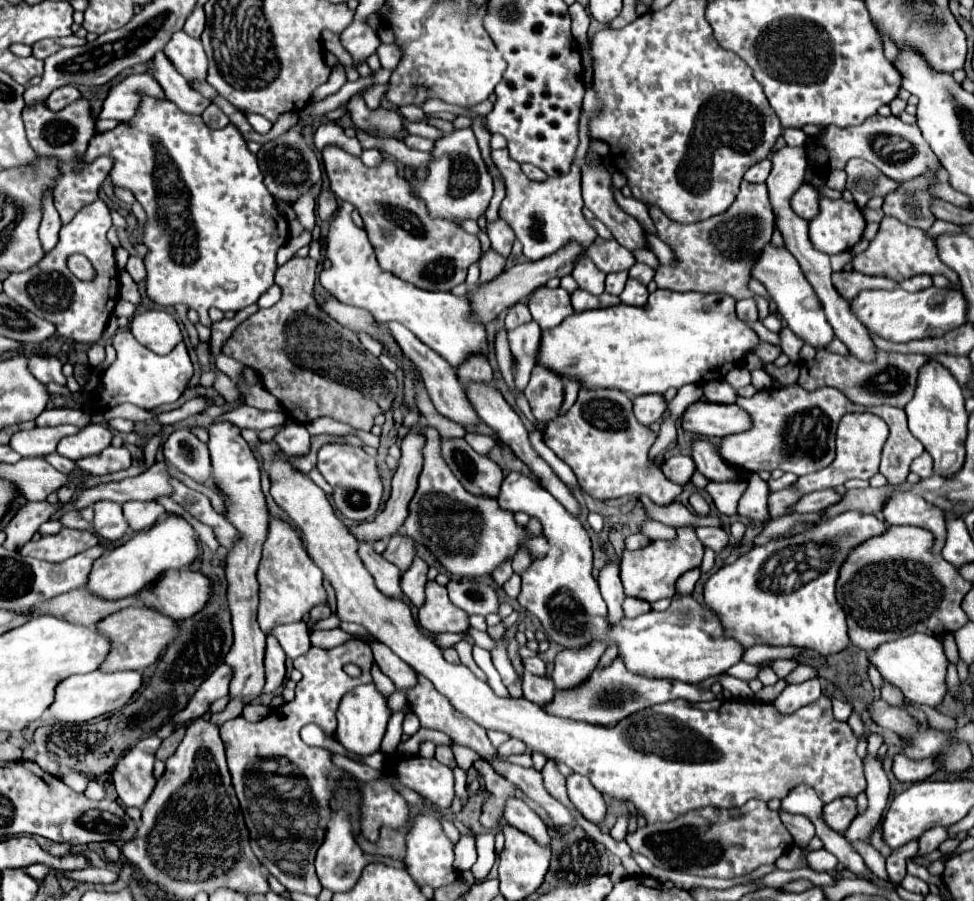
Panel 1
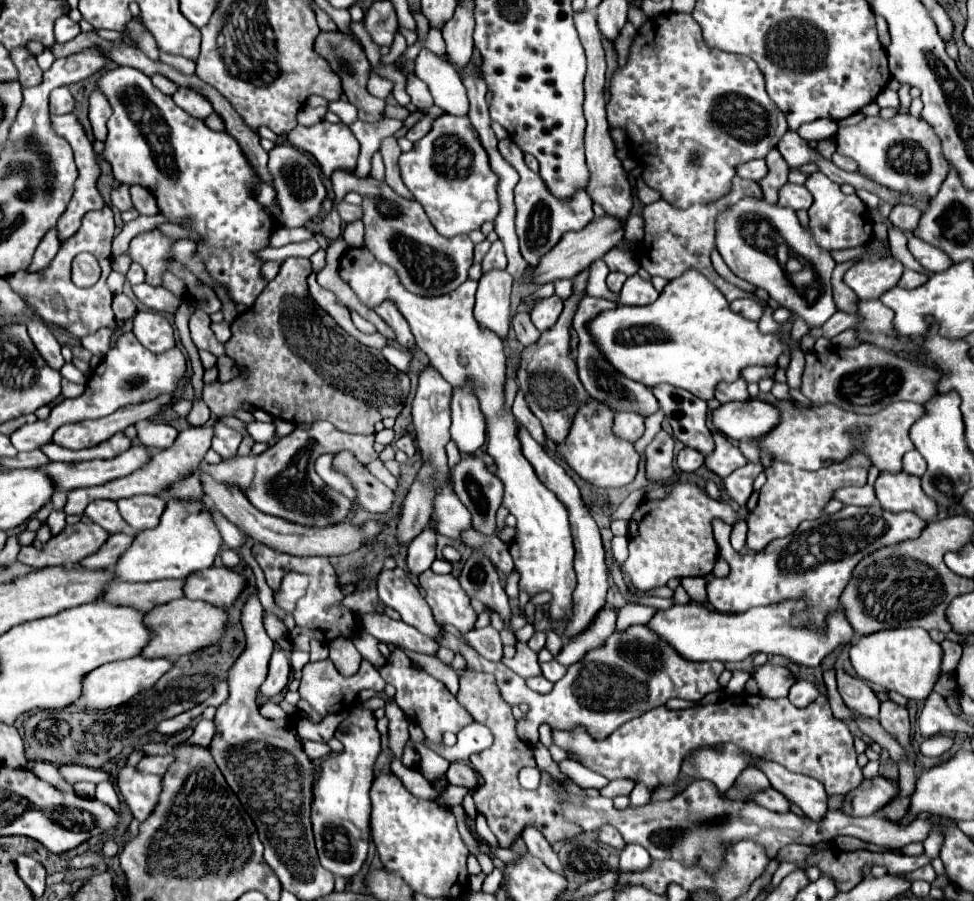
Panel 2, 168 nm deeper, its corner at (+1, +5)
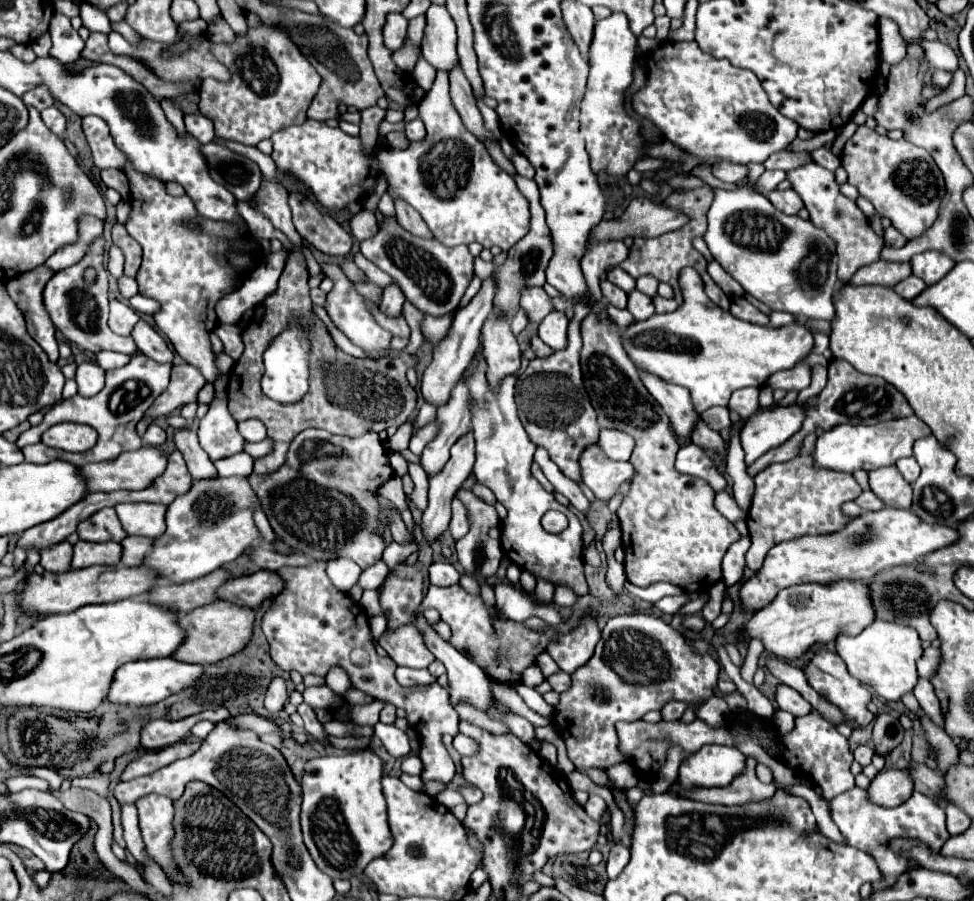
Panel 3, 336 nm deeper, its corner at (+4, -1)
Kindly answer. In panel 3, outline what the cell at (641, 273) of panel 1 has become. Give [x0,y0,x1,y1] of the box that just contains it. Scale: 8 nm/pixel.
[636,276,658,298]

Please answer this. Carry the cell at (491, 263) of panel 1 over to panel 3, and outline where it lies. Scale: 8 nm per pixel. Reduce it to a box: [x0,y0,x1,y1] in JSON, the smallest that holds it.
[480,314,520,390]

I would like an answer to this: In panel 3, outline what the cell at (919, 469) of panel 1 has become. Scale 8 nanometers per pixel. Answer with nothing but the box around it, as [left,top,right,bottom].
[896,456,920,484]

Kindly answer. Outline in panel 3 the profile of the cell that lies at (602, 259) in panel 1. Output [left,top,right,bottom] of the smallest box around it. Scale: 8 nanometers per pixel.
[608,266,636,292]

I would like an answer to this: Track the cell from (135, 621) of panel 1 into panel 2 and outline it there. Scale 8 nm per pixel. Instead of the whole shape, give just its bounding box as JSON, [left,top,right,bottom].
[141,598,227,658]

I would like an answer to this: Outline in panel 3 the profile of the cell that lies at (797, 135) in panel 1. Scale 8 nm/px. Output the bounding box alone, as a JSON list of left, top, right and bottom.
[764,150,810,170]

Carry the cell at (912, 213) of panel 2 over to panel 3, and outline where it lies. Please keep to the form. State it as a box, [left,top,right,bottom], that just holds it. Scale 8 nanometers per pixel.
[884,226,906,248]

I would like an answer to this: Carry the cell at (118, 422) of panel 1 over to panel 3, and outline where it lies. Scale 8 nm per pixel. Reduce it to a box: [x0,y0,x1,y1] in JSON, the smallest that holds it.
[144,424,166,446]

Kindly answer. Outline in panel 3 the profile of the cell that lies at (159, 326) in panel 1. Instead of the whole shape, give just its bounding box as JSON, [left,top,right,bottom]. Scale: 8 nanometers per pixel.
[132,320,174,364]

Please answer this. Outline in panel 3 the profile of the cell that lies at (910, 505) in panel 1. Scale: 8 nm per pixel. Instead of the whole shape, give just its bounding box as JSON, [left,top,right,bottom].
[868,466,912,510]

